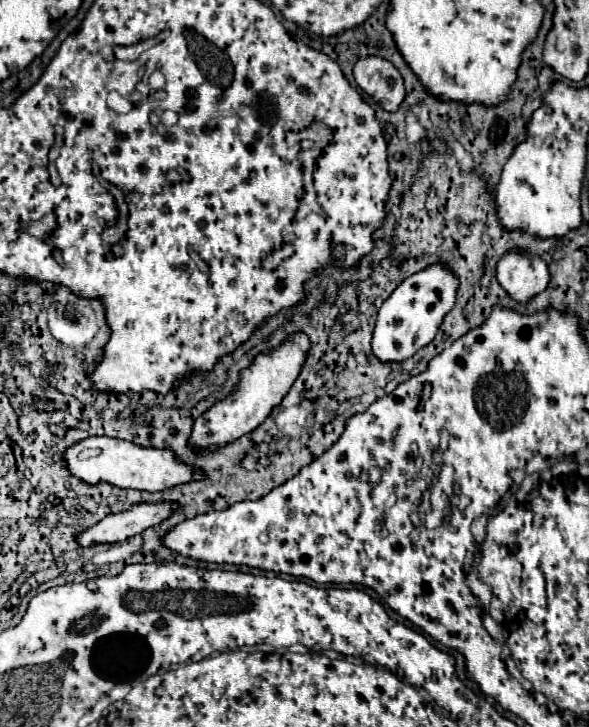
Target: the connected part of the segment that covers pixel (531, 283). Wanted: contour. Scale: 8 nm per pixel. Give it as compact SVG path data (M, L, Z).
M508 250L496 264L500 286L518 302L528 302L548 286L548 266L540 256Z

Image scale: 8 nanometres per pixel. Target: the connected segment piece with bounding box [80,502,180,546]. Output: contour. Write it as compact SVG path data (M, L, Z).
M154 502L134 504L130 510L108 514L102 522L80 534L80 546L92 546L98 542L124 542L126 538L144 532L170 518L180 508L178 502Z

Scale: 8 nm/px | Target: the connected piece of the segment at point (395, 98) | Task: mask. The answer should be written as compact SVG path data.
M362 58L354 66L358 88L388 112L398 110L406 92L400 72L384 58Z

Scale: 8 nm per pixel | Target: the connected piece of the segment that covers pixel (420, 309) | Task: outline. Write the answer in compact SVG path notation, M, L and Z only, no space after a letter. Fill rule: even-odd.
M434 262L408 276L378 310L378 322L372 338L374 354L382 362L402 362L422 346L430 344L442 324L442 318L454 308L458 286L460 280L446 262Z

